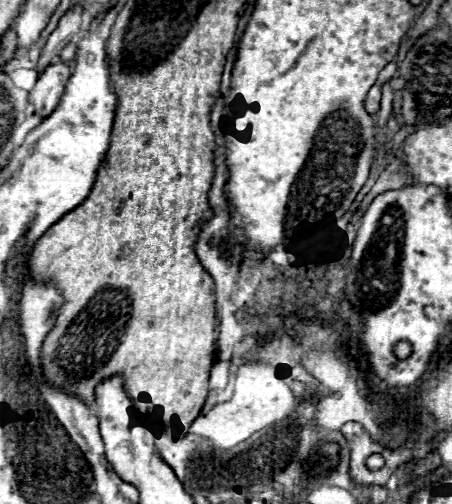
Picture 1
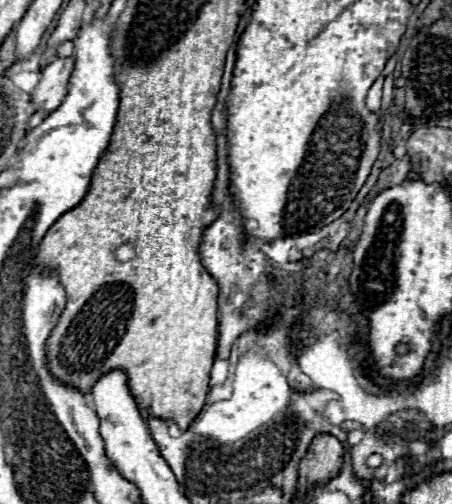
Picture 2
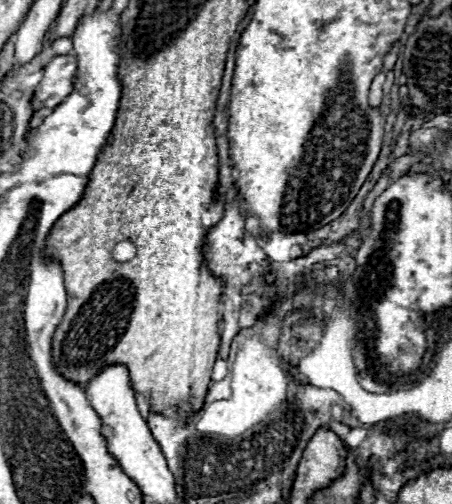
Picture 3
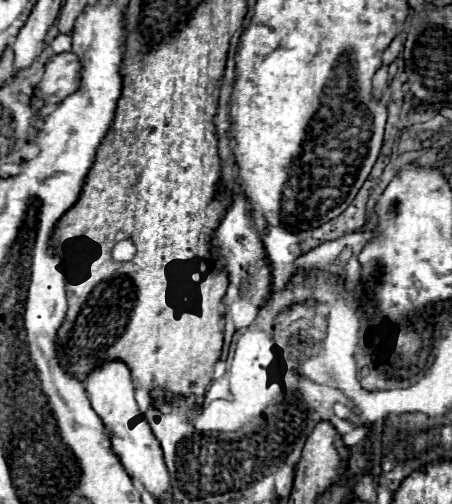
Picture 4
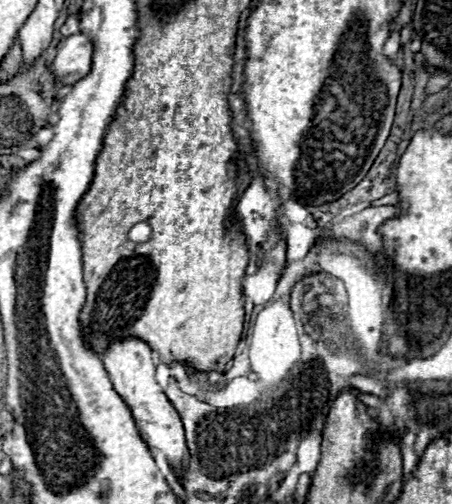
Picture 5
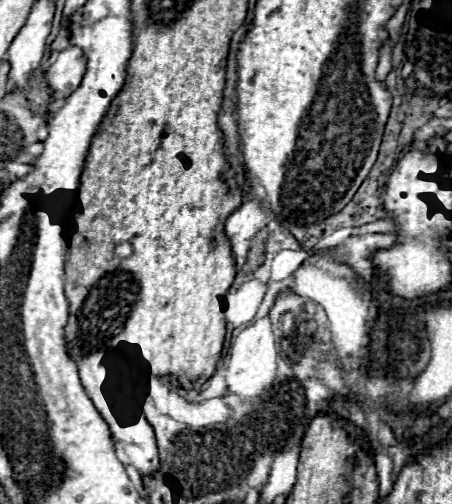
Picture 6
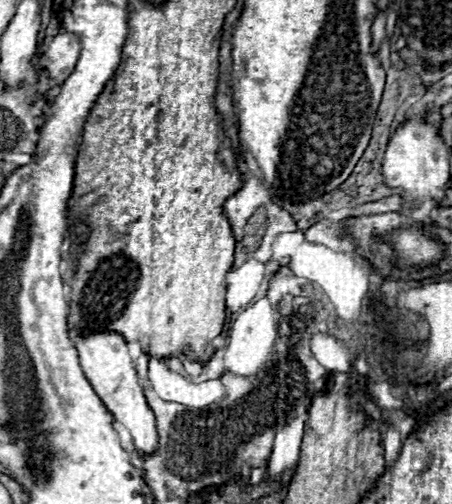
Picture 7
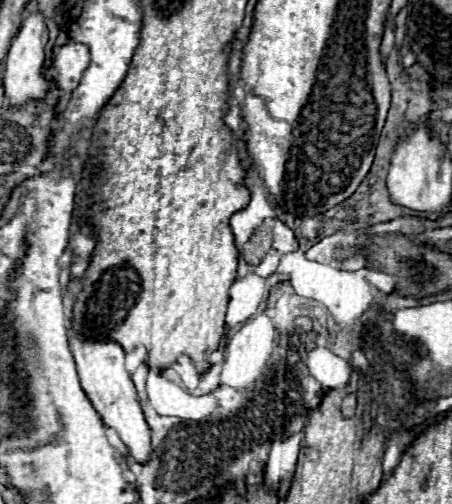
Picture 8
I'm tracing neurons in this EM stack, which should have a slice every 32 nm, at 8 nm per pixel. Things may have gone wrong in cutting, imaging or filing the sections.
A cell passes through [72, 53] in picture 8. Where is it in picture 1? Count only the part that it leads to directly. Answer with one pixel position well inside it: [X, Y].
[53, 83]

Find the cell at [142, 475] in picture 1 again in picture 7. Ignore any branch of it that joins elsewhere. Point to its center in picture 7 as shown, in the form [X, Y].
[104, 359]

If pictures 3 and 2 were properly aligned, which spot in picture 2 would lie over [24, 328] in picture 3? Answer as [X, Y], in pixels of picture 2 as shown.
[24, 328]

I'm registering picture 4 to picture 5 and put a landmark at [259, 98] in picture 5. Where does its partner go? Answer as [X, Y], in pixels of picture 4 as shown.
[247, 120]

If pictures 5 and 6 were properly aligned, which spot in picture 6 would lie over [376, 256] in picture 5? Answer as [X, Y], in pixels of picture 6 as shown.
[358, 283]

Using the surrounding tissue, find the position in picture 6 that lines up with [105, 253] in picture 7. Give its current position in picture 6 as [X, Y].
[107, 266]

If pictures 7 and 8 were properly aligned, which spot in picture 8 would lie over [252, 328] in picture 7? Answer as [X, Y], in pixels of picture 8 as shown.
[252, 345]

